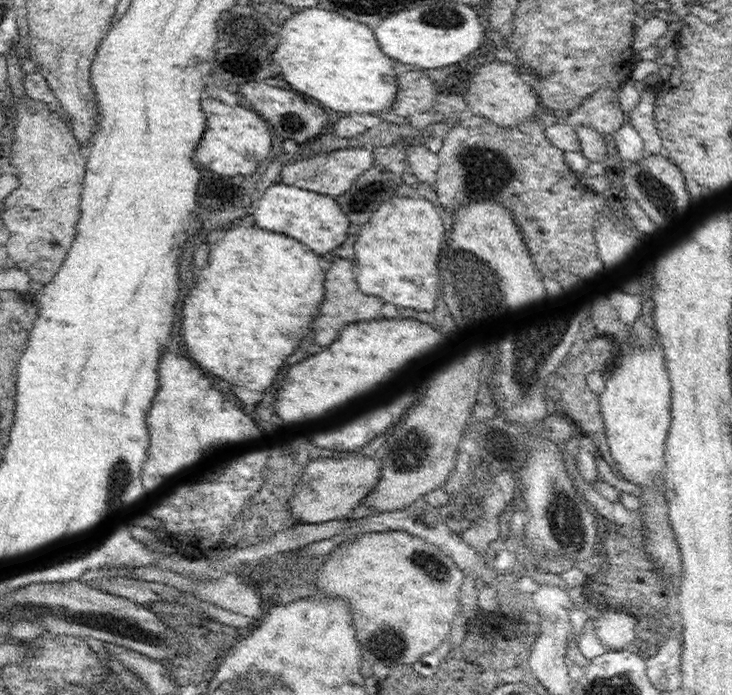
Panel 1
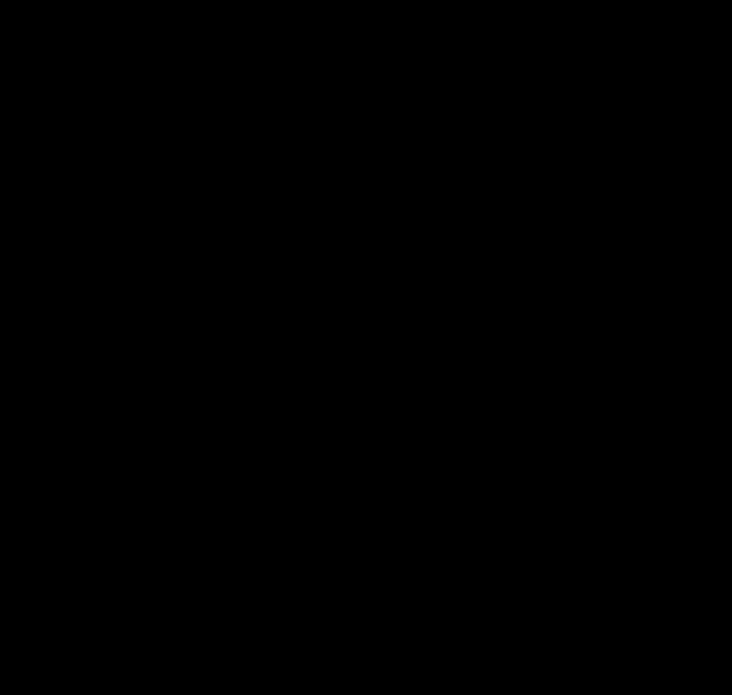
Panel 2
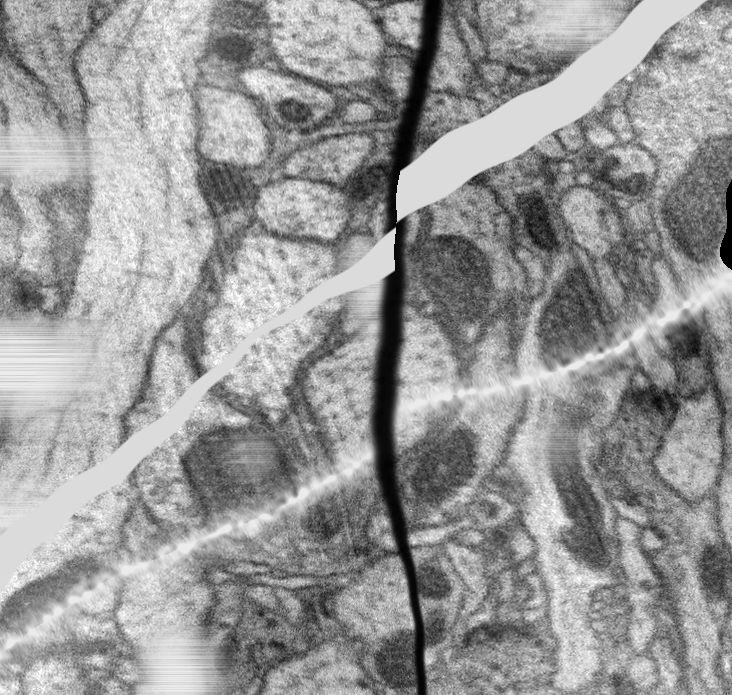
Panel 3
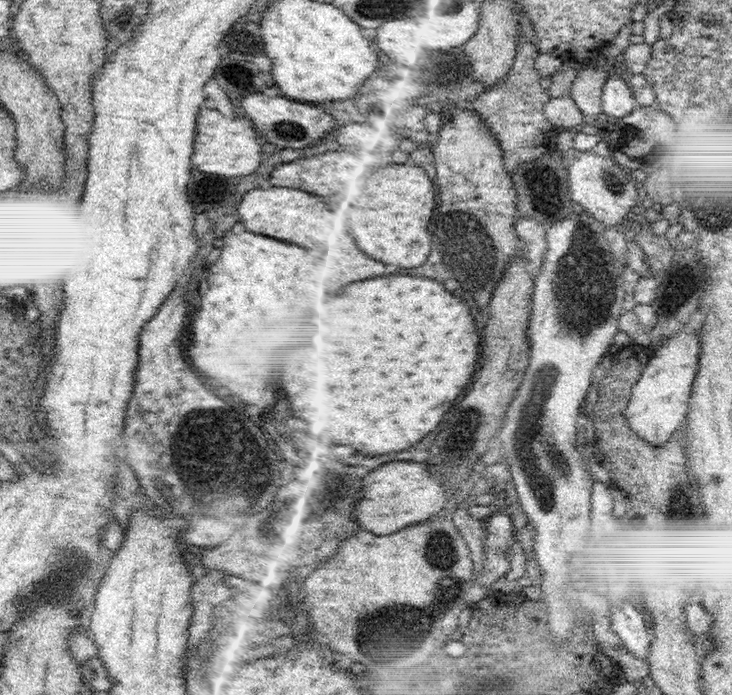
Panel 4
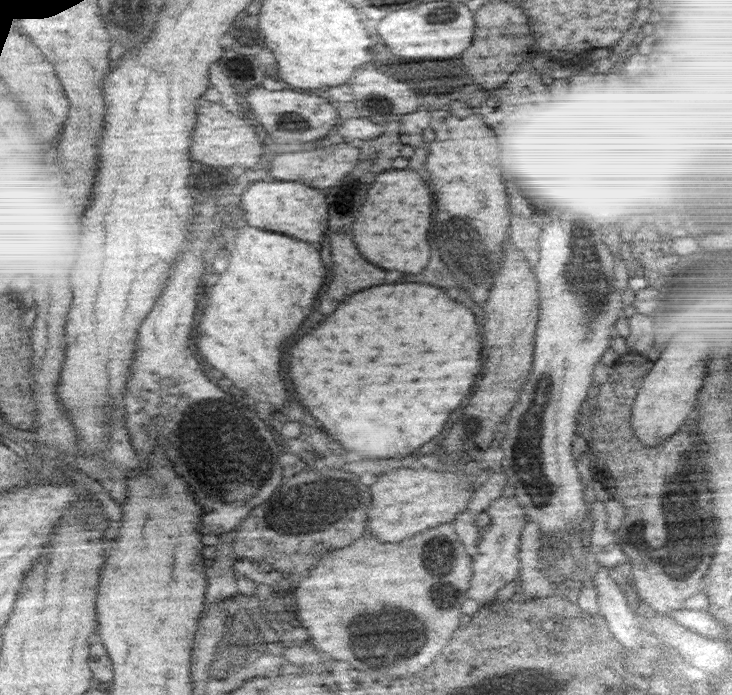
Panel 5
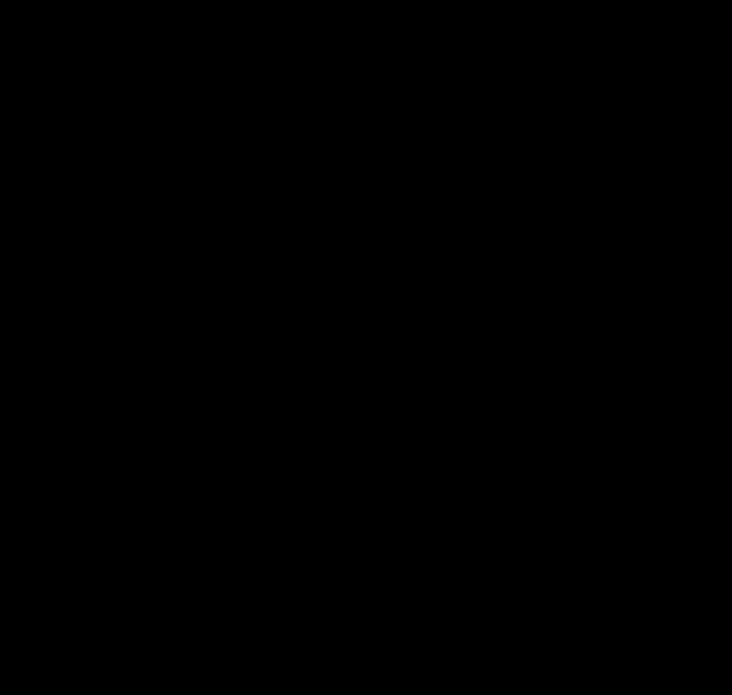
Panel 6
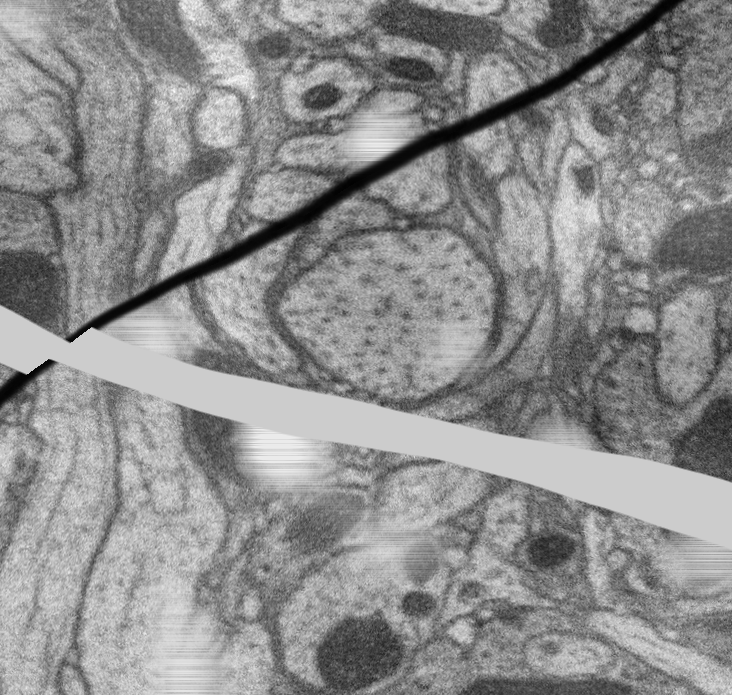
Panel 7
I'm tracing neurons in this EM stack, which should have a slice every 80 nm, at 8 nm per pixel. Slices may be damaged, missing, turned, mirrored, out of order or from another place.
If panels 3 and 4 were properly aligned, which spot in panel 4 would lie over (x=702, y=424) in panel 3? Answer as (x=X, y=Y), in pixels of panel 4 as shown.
(x=670, y=373)

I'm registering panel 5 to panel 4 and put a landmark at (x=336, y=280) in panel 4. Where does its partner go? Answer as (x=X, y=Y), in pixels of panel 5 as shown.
(x=338, y=290)

